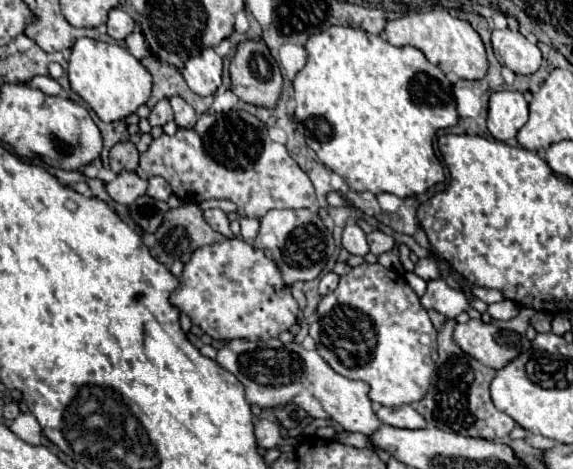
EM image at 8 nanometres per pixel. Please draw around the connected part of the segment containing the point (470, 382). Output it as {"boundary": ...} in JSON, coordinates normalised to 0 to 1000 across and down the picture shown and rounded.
{"boundary":[[[778,680],[771,701],[764,706],[764,770],[761,770],[761,804],[750,817],[743,846],[719,868],[743,893],[747,910],[764,910],[785,923],[803,923],[813,932],[848,932],[859,940],[880,940],[897,915],[897,893],[876,876],[869,876],[855,851],[855,817],[866,800],[862,787],[845,783],[834,765],[813,757],[792,731],[792,697],[796,680]]]}

